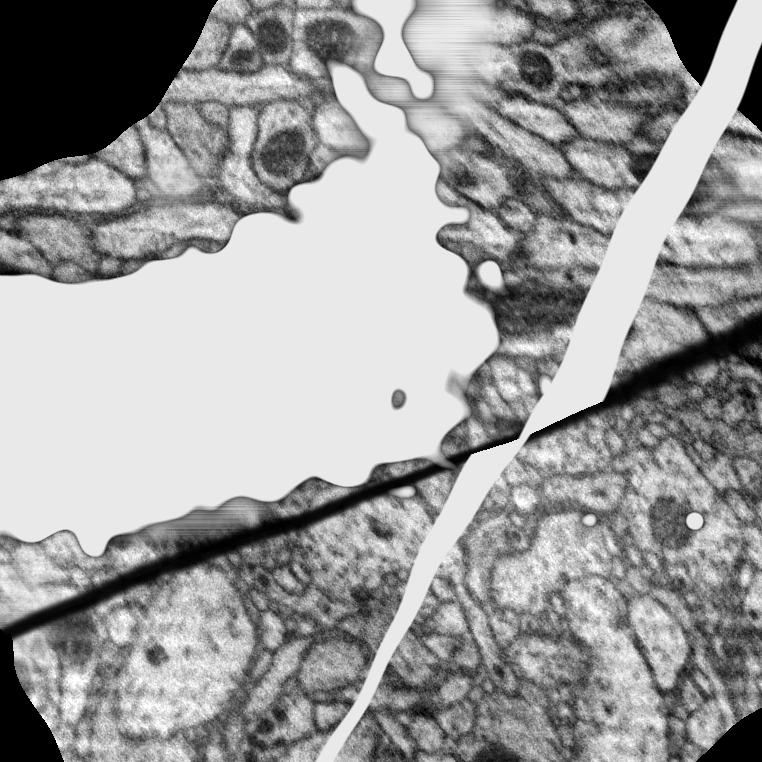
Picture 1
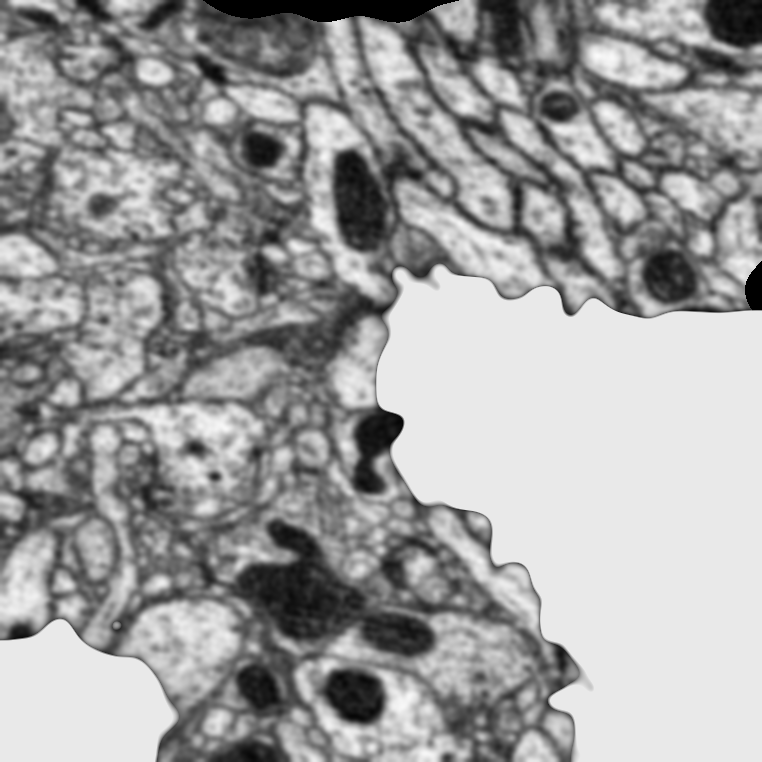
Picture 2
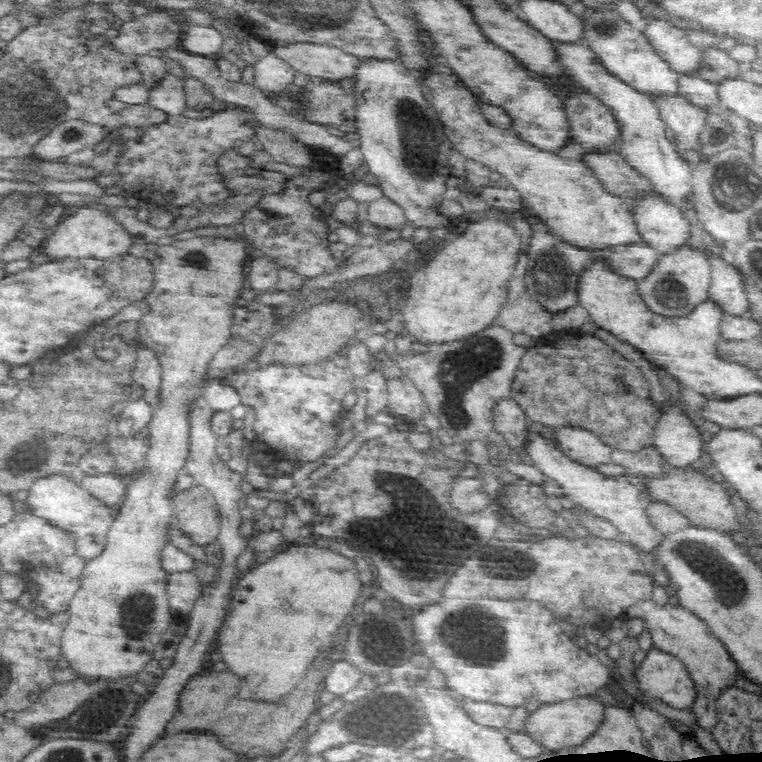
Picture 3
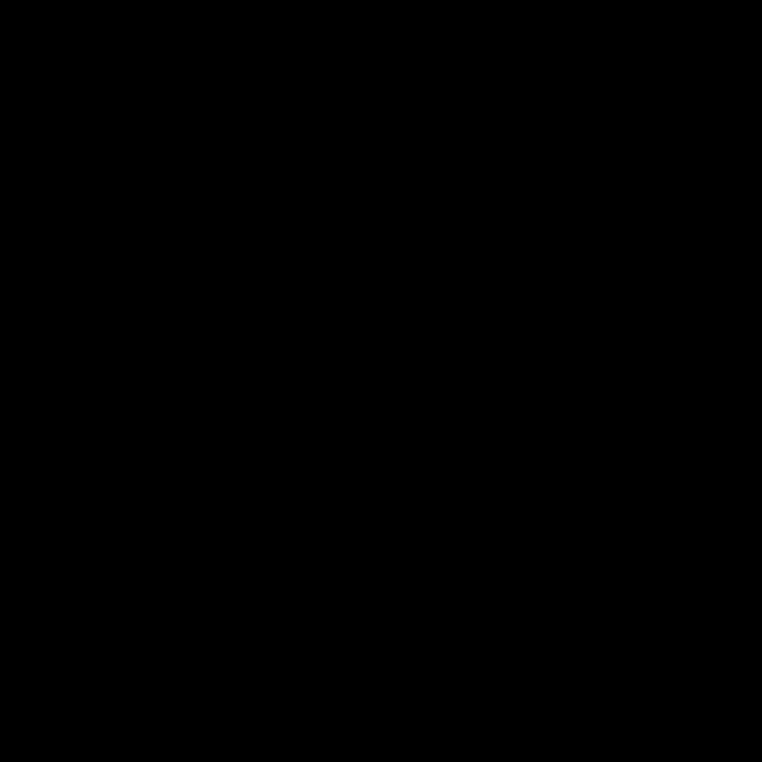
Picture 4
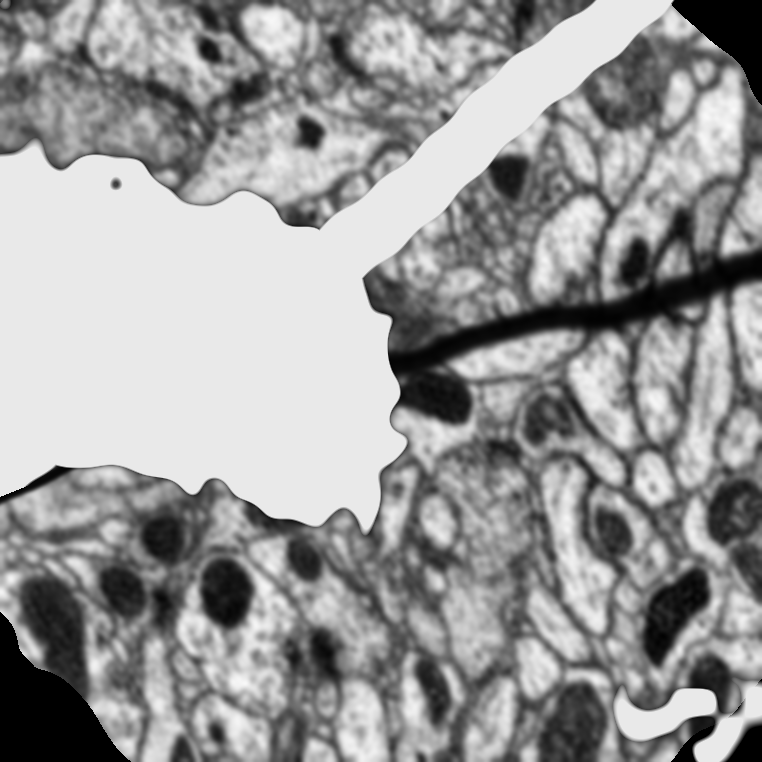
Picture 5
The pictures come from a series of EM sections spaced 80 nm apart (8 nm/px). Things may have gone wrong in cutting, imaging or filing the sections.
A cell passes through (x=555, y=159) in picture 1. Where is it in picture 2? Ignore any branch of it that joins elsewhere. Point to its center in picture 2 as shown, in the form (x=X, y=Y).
(x=510, y=160)

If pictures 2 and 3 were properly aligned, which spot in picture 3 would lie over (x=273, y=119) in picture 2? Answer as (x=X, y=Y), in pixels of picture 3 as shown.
(x=322, y=71)

